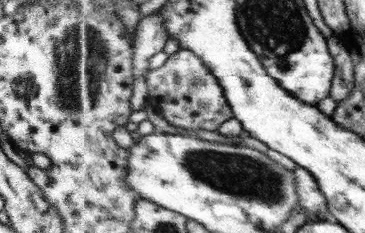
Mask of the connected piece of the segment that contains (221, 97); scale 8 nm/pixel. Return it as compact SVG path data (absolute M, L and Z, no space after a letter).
M182 49L164 67L150 71L146 78L150 105L171 125L193 131L220 131L228 121L237 118L220 80L194 51Z

